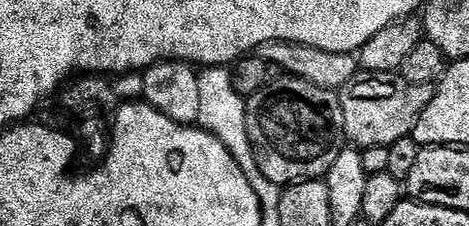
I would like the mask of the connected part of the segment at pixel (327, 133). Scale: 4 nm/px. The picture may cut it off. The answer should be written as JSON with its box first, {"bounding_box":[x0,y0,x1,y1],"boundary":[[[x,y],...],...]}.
{"bounding_box":[246,76,345,188],"boundary":[[[280,76],[269,88],[246,99],[248,136],[251,141],[256,162],[261,172],[280,188],[286,188],[295,182],[309,182],[322,179],[331,169],[340,150],[345,146],[343,132],[343,113],[338,93],[334,90],[317,88],[300,78]]]}

